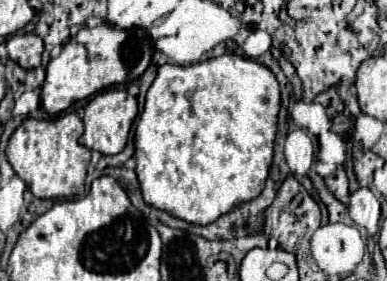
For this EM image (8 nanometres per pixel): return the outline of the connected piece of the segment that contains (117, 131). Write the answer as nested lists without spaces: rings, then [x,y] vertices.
[[[108,89],[98,93],[96,97],[90,99],[90,103],[84,109],[84,133],[80,137],[80,143],[88,147],[90,151],[98,151],[102,155],[116,155],[124,149],[128,141],[130,127],[134,123],[134,117],[138,115],[138,103],[136,97],[122,89]]]

